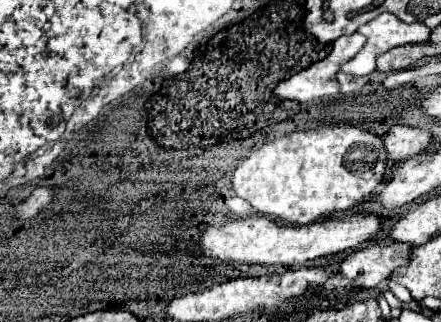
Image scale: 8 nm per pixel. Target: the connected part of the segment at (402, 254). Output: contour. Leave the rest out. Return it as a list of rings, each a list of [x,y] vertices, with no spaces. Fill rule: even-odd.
[[[386,243],[386,247],[382,245],[370,245],[366,249],[360,249],[356,253],[350,253],[338,267],[338,273],[346,279],[352,281],[354,289],[374,289],[378,283],[382,283],[384,279],[388,279],[392,275],[394,269],[402,267],[408,263],[410,259],[410,251],[412,247],[408,243]]]

